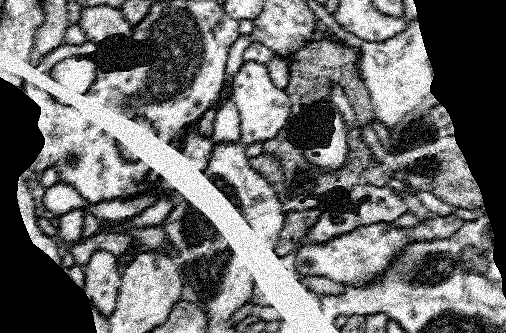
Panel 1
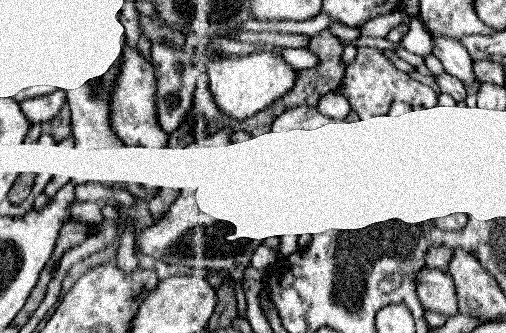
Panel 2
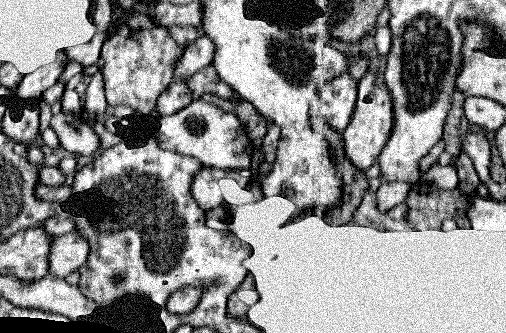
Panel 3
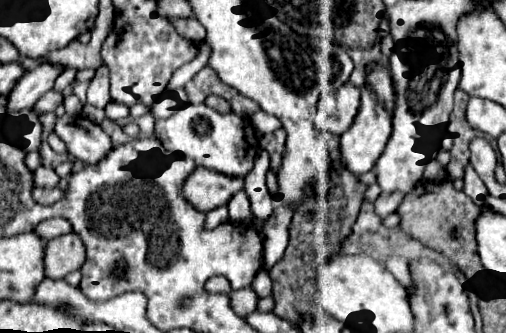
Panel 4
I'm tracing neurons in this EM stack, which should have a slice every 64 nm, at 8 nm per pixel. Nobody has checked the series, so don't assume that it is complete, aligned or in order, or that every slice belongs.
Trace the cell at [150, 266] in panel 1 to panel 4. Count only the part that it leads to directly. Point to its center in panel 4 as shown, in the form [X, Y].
[358, 290]

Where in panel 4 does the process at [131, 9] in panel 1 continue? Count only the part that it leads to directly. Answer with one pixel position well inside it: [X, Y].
[54, 228]

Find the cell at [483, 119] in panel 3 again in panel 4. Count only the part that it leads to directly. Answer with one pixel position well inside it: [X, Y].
[486, 116]

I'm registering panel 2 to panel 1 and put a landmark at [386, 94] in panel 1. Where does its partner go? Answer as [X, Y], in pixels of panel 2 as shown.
[270, 10]

